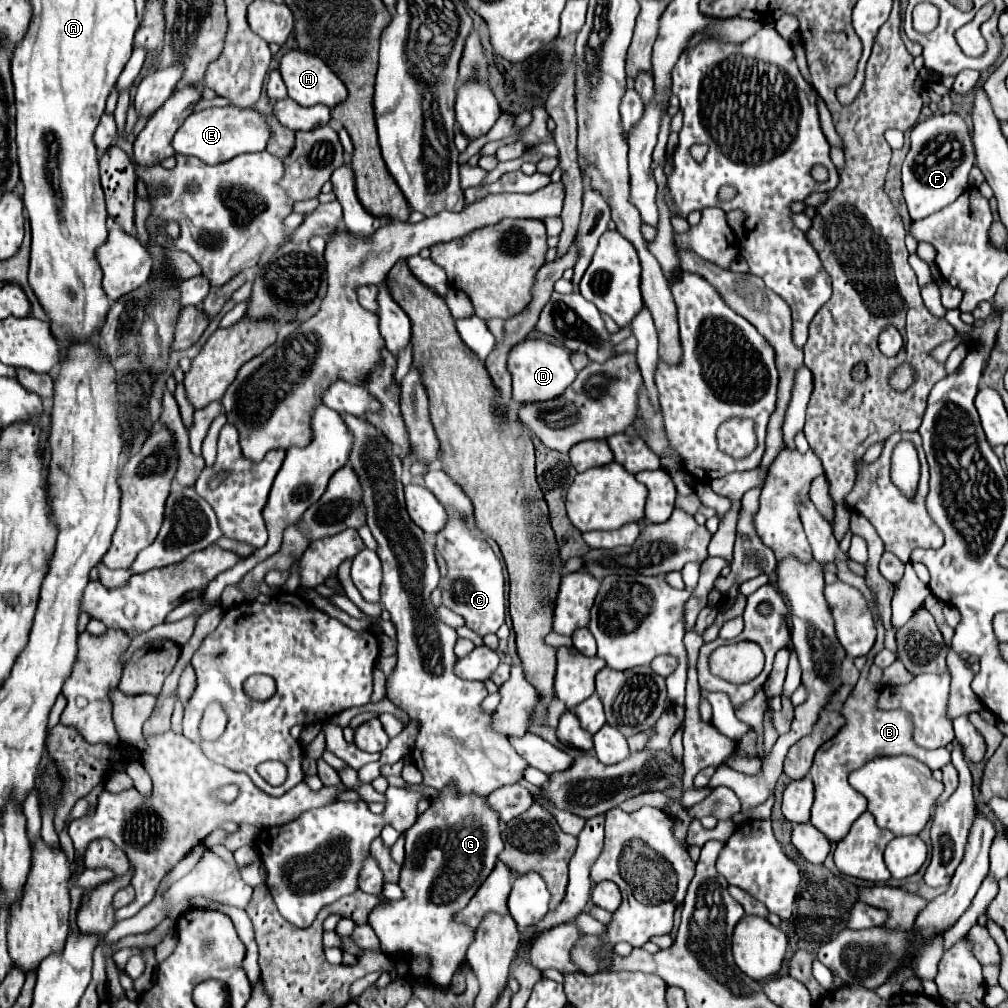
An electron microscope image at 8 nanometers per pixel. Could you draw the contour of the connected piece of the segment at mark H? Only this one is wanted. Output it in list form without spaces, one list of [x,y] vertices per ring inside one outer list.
[[[300,49],[288,51],[280,59],[280,73],[288,87],[288,97],[292,97],[302,107],[312,107],[316,103],[336,107],[338,103],[342,103],[348,97],[346,85],[340,81],[340,77],[326,65],[326,61],[322,61],[322,57],[318,57],[314,53],[306,53]]]

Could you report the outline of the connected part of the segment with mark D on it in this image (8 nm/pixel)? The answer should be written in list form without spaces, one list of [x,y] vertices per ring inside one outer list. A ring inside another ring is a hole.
[[[528,337],[526,341],[520,341],[510,351],[508,369],[512,375],[512,385],[514,385],[512,397],[516,403],[554,399],[560,393],[564,393],[564,389],[576,379],[576,371],[570,363],[570,353],[564,347],[558,347],[540,337]]]

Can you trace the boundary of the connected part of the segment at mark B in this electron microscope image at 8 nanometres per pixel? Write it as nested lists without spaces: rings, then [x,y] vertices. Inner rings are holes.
[[[867,659],[866,667],[860,673],[860,681],[856,683],[852,695],[842,707],[846,725],[838,731],[836,737],[826,741],[816,751],[814,765],[810,769],[814,781],[814,805],[810,823],[834,843],[840,841],[848,833],[850,825],[866,811],[866,797],[848,785],[850,771],[862,767],[864,763],[880,755],[912,755],[918,761],[926,763],[931,770],[940,769],[951,761],[951,754],[945,747],[927,750],[912,741],[912,721],[908,713],[878,709],[879,689],[866,681],[866,673],[872,664],[873,659]]]

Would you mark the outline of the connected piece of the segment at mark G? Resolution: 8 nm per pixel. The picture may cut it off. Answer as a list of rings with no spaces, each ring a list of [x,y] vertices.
[[[446,789],[440,793],[440,799],[428,807],[426,813],[418,817],[418,821],[406,831],[406,859],[400,871],[398,885],[404,891],[402,899],[386,901],[374,907],[368,917],[370,927],[376,931],[380,939],[380,951],[398,963],[408,963],[420,957],[430,961],[426,979],[430,985],[438,989],[448,989],[456,969],[466,963],[466,949],[474,939],[474,929],[468,925],[460,925],[454,921],[454,913],[460,911],[472,895],[478,891],[482,881],[494,869],[504,843],[500,839],[498,827],[498,813],[486,805],[484,797],[470,797],[470,795],[456,795],[454,789]]]

